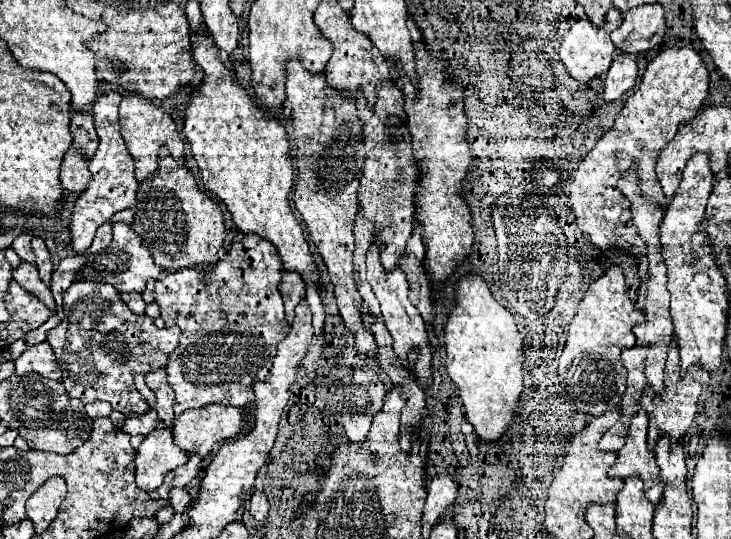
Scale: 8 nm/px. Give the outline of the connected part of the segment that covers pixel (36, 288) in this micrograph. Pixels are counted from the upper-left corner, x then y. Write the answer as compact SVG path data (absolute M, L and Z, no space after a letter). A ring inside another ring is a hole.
M20 263L16 269L12 269L14 273L14 281L20 283L28 293L32 293L34 297L38 297L50 311L56 311L56 303L52 297L50 287L46 287L42 283L42 279L38 277L38 269L32 263Z

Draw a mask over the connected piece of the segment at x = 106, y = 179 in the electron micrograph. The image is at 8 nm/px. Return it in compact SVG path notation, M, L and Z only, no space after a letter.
M106 91L96 99L96 103L92 107L94 127L100 137L100 145L90 161L90 171L92 171L94 179L92 179L90 187L78 197L78 201L74 203L74 209L72 209L70 239L72 239L72 249L78 255L88 251L88 245L92 243L92 237L100 225L108 223L114 213L136 205L136 183L138 181L134 177L134 163L126 151L126 145L120 135L120 125L118 125L120 99L122 99L122 95L118 91Z

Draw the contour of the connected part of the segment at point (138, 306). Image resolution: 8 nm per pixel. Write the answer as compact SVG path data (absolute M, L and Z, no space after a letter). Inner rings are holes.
M122 293L122 301L124 301L134 313L138 313L138 315L142 315L144 309L146 309L146 303L142 301L142 295L140 295L140 293Z

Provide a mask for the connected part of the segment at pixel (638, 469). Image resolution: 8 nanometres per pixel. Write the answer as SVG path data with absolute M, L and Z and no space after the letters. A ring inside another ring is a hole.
M640 409L630 423L628 437L624 447L618 451L616 463L610 467L610 477L626 479L630 475L640 475L644 479L644 489L648 499L658 505L662 501L662 477L656 463L654 451L648 449L646 443L646 429L648 429L648 413Z

